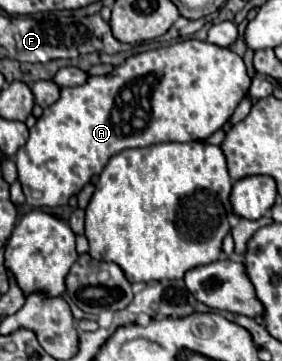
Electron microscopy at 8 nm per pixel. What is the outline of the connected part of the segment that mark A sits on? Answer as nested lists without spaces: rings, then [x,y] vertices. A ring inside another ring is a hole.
[[[186,40],[186,42],[178,42],[174,46],[166,46],[166,48],[158,48],[158,50],[150,50],[150,52],[142,52],[142,54],[136,54],[136,56],[130,56],[122,66],[114,68],[110,74],[106,76],[90,76],[86,84],[82,86],[72,86],[72,88],[62,88],[62,94],[60,94],[60,100],[54,102],[52,106],[48,106],[44,110],[44,114],[38,118],[36,126],[30,130],[30,138],[28,142],[16,152],[16,166],[18,166],[18,180],[22,184],[22,190],[26,194],[26,202],[32,206],[32,208],[54,208],[54,206],[62,206],[70,200],[70,196],[78,194],[94,174],[100,174],[106,166],[106,162],[120,154],[122,150],[126,148],[144,148],[144,146],[154,146],[154,144],[160,144],[160,142],[190,142],[190,140],[204,140],[208,138],[210,134],[214,134],[218,128],[222,128],[228,118],[232,116],[234,108],[240,104],[240,100],[248,94],[248,88],[250,88],[250,76],[246,74],[246,66],[244,66],[244,60],[232,52],[230,48],[222,48],[222,46],[216,46],[216,44],[210,44],[210,42],[202,42],[202,40]],[[34,192],[40,192],[40,198],[34,200],[32,194]]]

